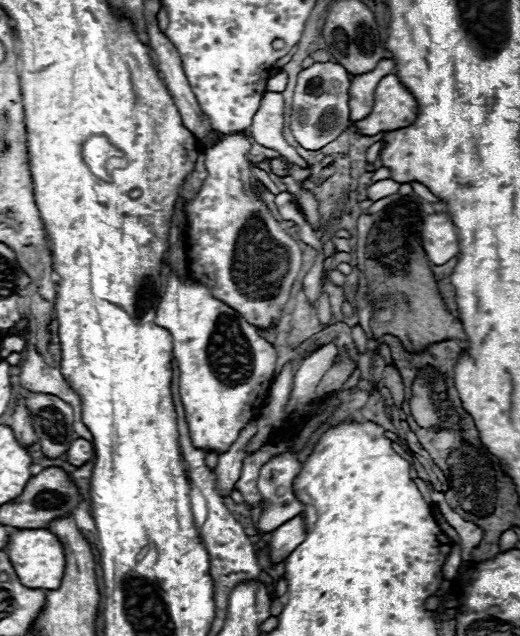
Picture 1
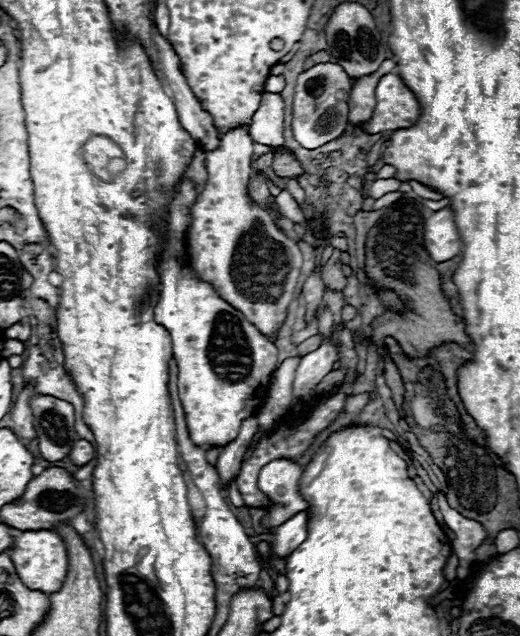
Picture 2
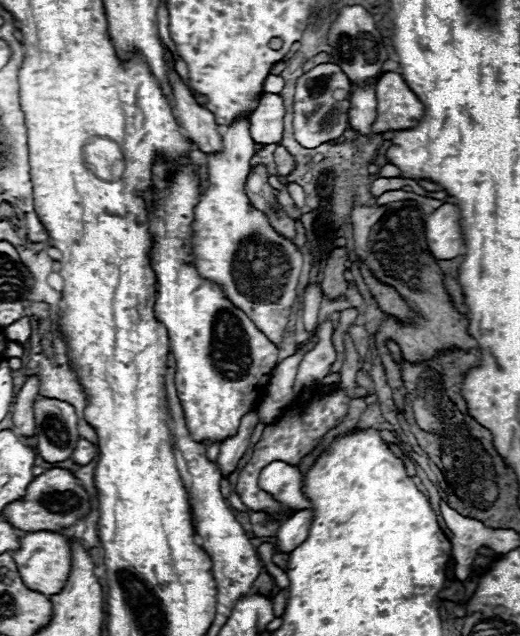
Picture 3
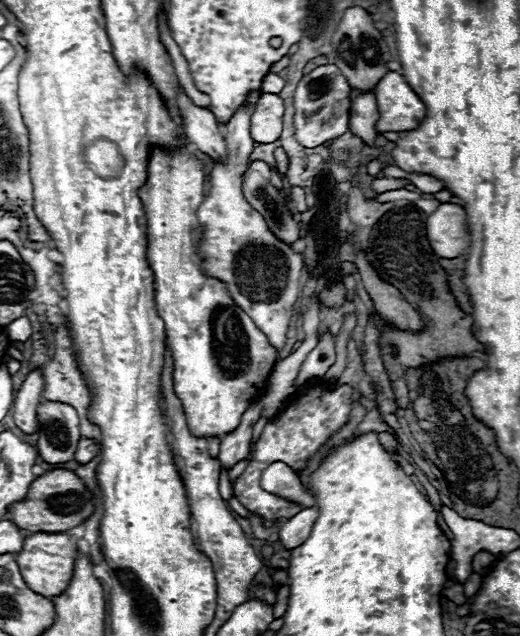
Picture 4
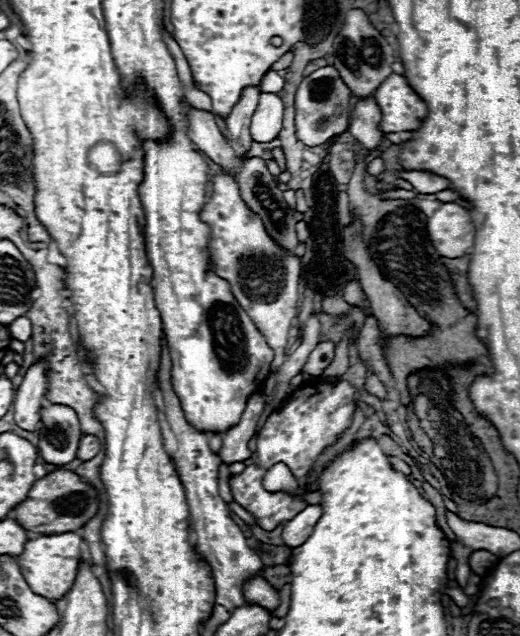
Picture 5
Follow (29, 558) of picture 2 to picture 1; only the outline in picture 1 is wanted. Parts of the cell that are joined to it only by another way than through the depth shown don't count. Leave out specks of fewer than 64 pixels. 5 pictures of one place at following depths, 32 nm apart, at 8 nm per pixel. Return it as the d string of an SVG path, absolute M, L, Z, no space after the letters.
M16 528L10 532L8 536L8 544L6 544L6 554L8 560L16 572L16 576L20 578L20 582L28 588L44 588L44 590L54 590L60 586L62 574L64 574L64 550L60 540L42 528L36 530L28 530L28 528Z

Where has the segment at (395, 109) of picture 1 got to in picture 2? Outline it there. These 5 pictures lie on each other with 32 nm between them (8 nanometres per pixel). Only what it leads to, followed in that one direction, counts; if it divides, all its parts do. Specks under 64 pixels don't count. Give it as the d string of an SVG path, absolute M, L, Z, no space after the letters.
M386 74L376 86L376 106L372 118L366 122L366 134L378 134L384 130L410 128L420 116L420 104L416 96L402 84L398 74Z

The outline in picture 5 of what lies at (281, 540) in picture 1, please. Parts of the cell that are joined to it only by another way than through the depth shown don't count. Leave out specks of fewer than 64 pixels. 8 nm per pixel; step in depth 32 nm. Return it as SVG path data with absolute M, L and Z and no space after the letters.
M308 506L298 516L288 520L282 528L282 540L288 548L296 548L304 544L310 538L310 532L314 530L314 524L318 522L318 516L322 516L320 506Z

